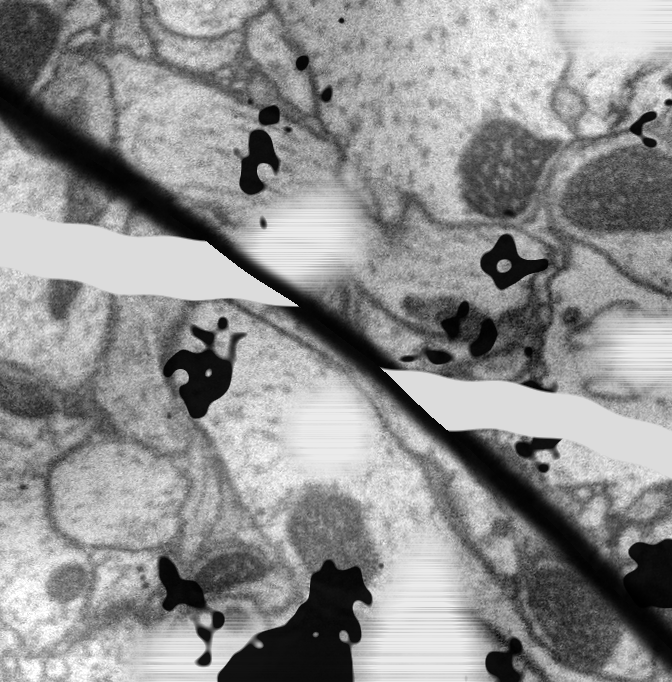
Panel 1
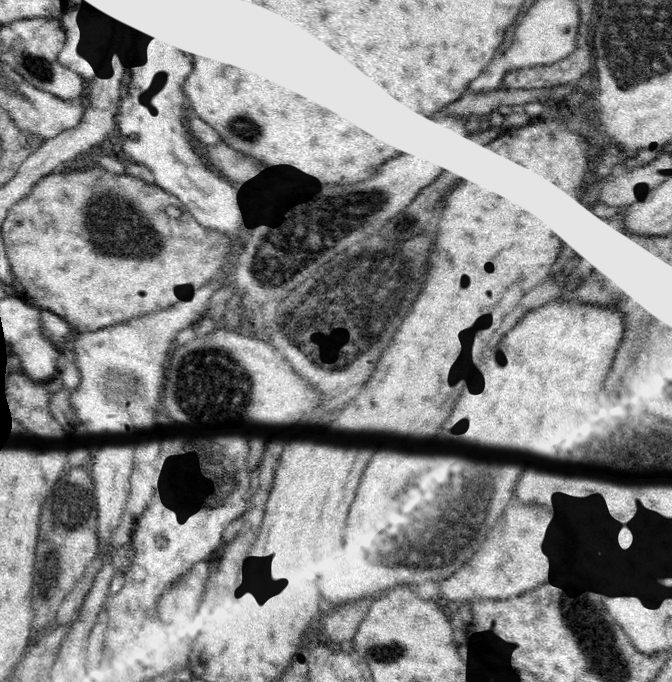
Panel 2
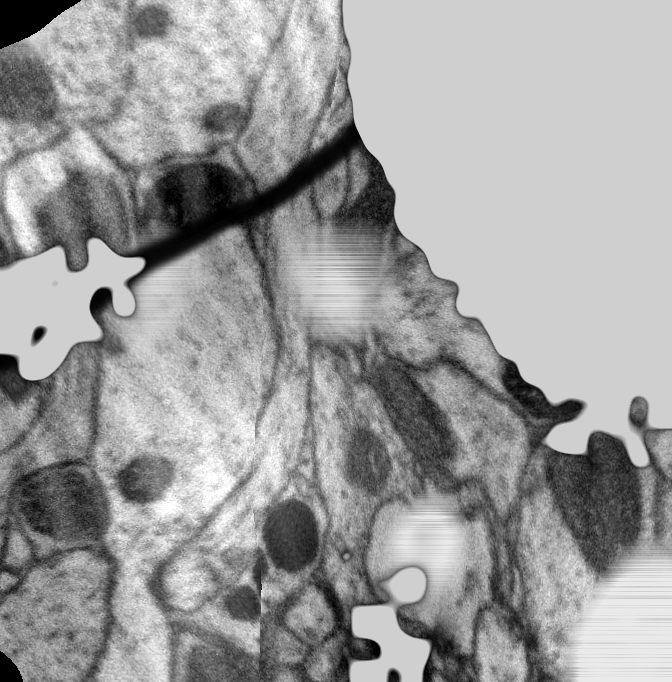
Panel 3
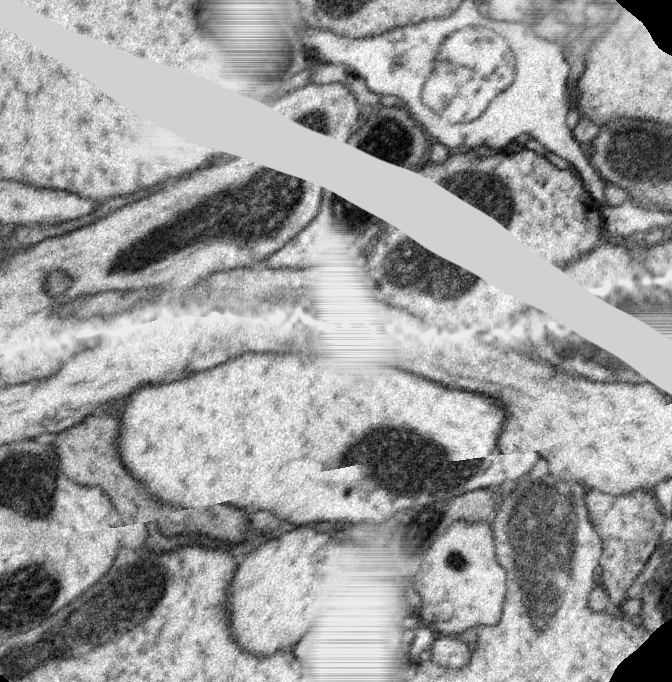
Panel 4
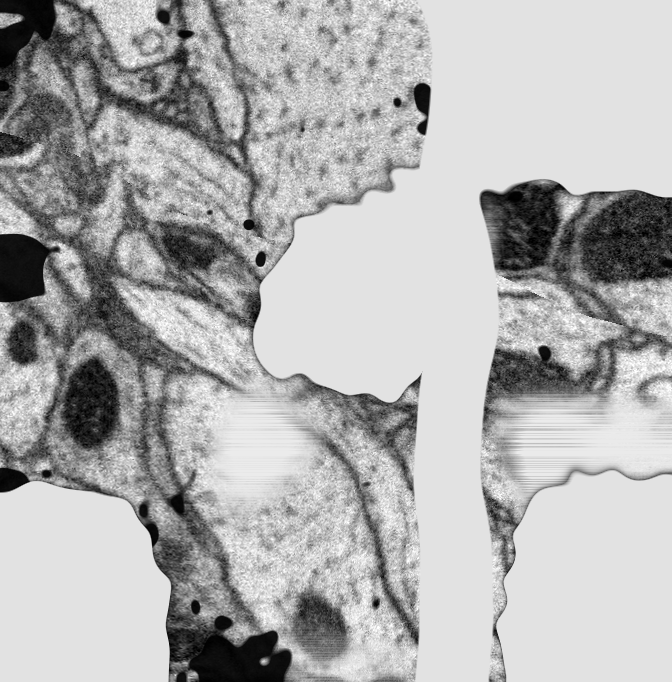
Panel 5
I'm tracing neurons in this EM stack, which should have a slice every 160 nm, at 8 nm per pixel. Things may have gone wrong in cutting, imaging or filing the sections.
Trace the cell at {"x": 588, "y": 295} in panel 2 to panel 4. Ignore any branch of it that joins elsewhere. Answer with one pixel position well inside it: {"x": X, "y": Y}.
{"x": 88, "y": 452}

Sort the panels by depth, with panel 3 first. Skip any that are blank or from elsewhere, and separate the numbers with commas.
3, 5, 1, 4, 2

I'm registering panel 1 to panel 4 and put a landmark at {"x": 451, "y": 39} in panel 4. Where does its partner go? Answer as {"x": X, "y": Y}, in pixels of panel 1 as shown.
{"x": 639, "y": 310}

